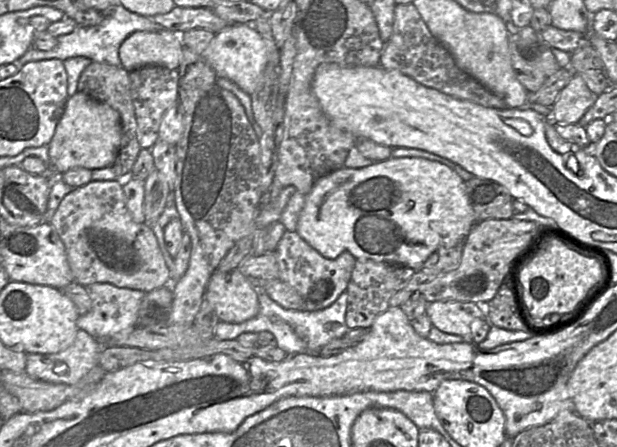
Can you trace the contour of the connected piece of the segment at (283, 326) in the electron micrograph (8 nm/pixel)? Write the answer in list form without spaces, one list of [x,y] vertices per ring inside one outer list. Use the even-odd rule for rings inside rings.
[[[263,289],[258,290],[258,314],[241,323],[218,321],[214,327],[214,338],[219,340],[236,340],[245,332],[259,333],[268,331],[276,339],[276,345],[289,356],[296,354],[318,354],[320,349],[333,339],[343,338],[349,331],[345,316],[348,302],[347,292],[343,292],[330,306],[317,311],[289,310],[273,301]]]

